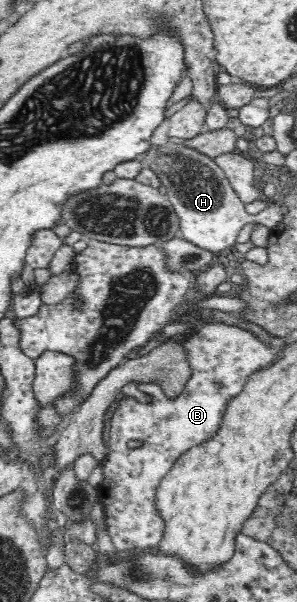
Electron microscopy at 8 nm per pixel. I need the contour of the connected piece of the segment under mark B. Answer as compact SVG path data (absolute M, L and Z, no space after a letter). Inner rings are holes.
M224 324L203 326L183 345L187 347L187 359L191 363L192 370L191 378L185 384L183 393L177 398L168 398L158 384L139 384L139 391L151 397L151 400L139 402L137 398L123 398L117 404L119 406L115 408L111 418L109 449L103 462L104 477L96 487L96 492L98 493L97 502L101 503L104 508L103 515L109 537L119 550L135 550L136 553L157 548L158 542L164 536L165 521L155 505L154 494L162 478L169 472L173 462L181 456L181 452L206 441L219 430L227 404L231 402L231 398L235 398L243 391L247 377L251 376L254 370L270 365L270 362L274 361L279 354L279 352L274 353L268 349L249 332ZM131 440L138 440L141 445L129 448L127 444Z

